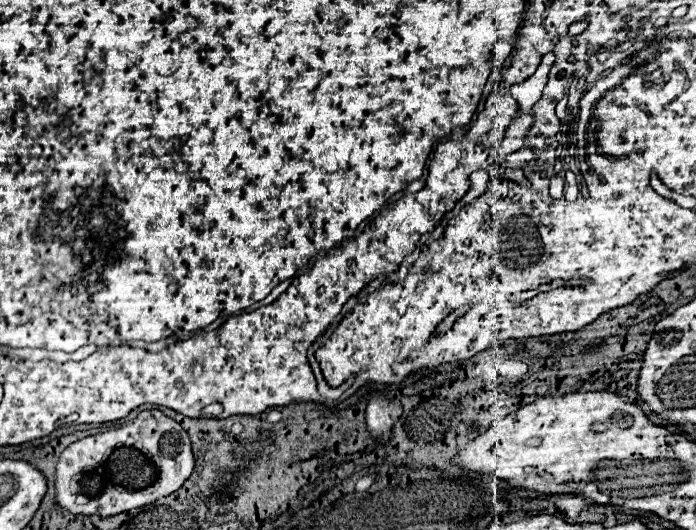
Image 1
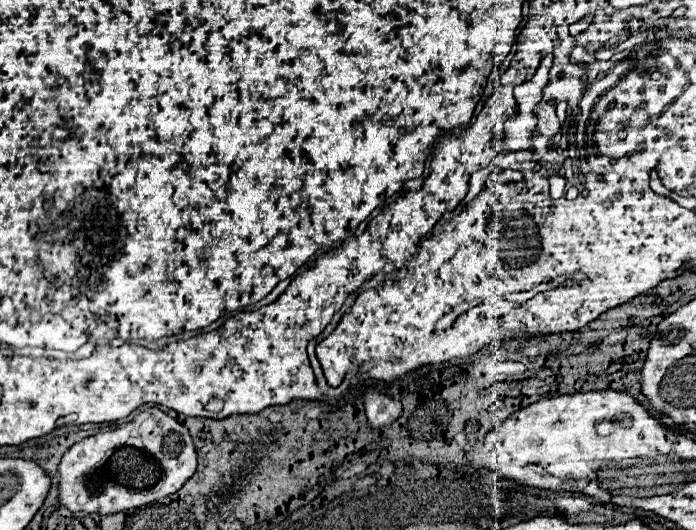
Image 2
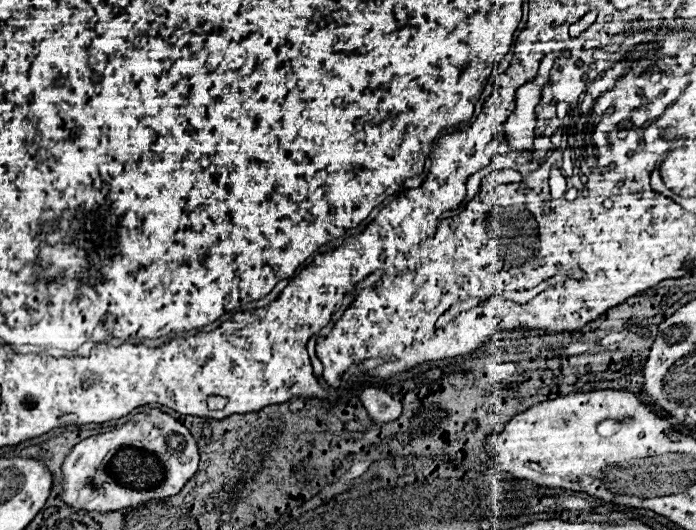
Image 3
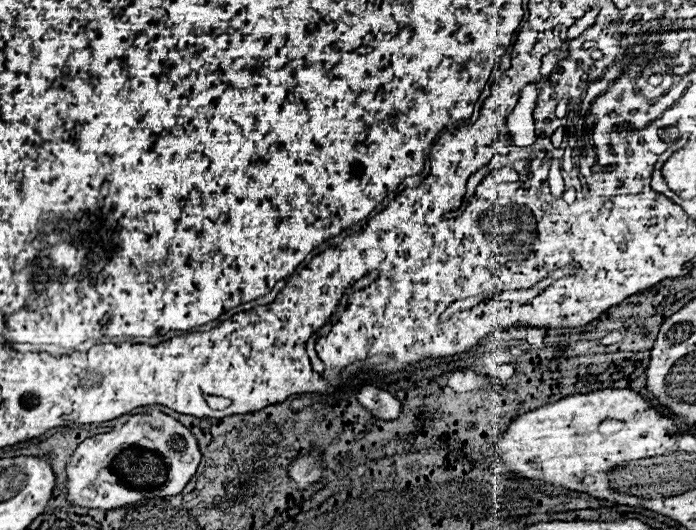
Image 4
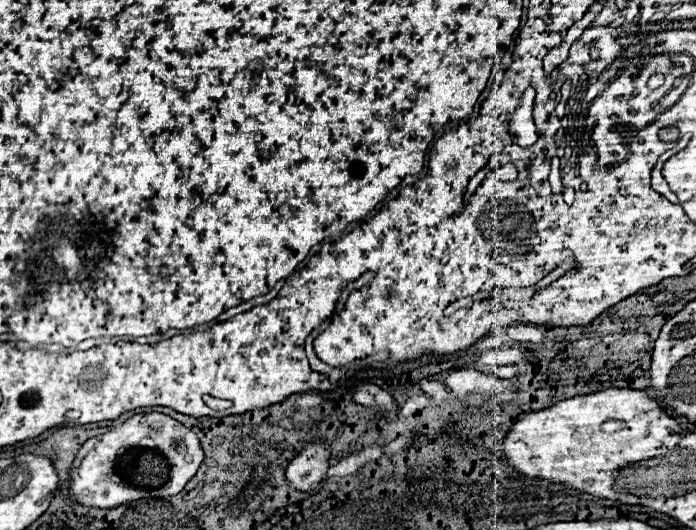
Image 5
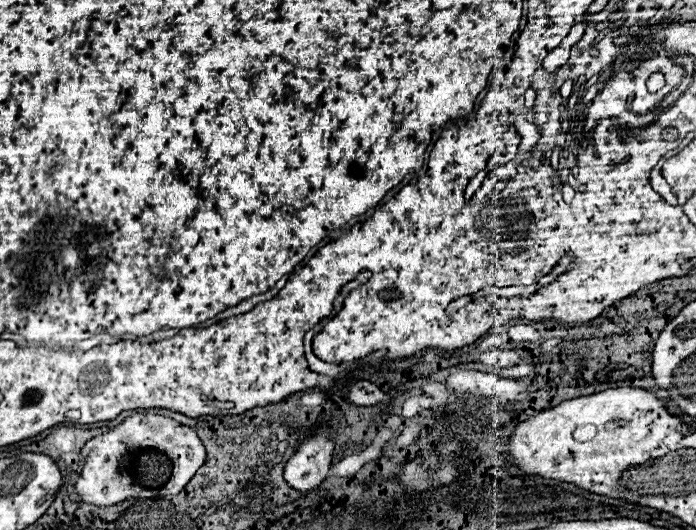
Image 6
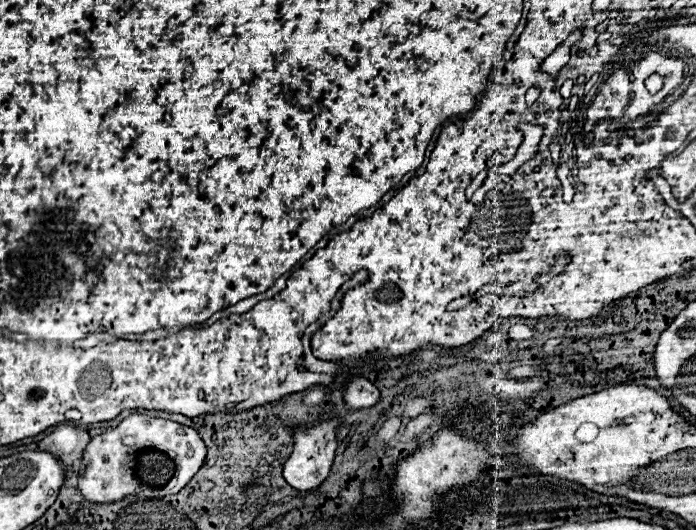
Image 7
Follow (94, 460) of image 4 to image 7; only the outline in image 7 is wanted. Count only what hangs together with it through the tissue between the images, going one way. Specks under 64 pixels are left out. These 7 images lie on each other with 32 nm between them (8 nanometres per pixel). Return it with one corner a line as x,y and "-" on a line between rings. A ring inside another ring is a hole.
132,414
106,434
94,436
82,454
78,490
84,500
112,504
126,496
162,498
178,494
200,470
206,446
194,428
172,420

